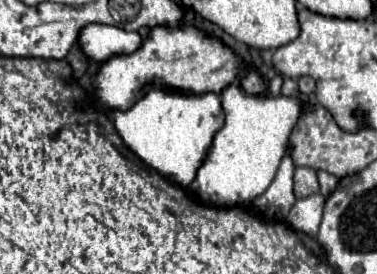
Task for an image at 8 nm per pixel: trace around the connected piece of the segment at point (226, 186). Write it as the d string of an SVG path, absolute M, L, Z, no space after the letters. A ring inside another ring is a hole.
M236 83L224 87L220 99L222 99L222 109L226 113L226 125L216 133L212 149L206 161L202 163L202 167L198 169L198 175L192 181L190 191L198 201L206 205L246 205L256 197L260 197L272 183L280 159L284 155L284 149L288 145L290 133L300 117L302 103L296 97L248 97L240 91Z

